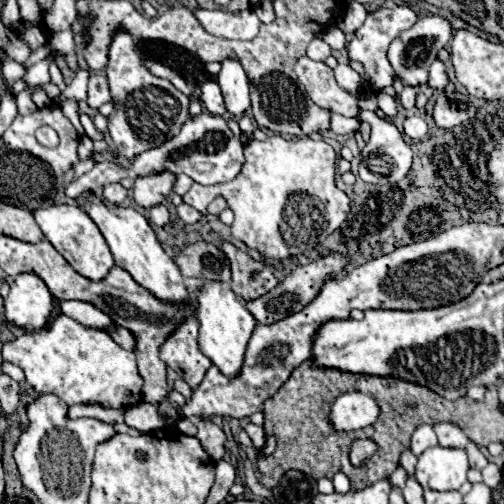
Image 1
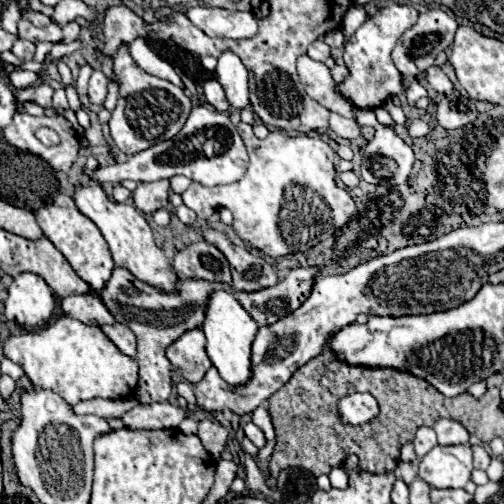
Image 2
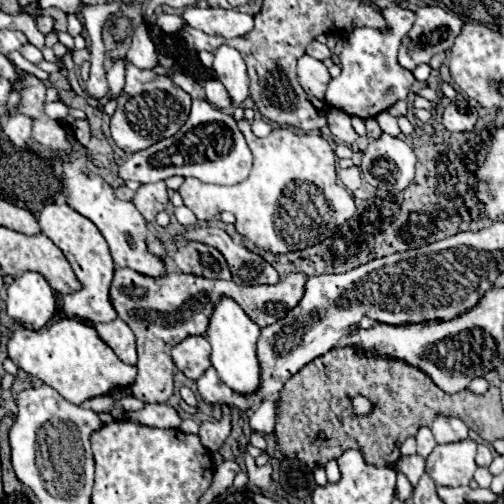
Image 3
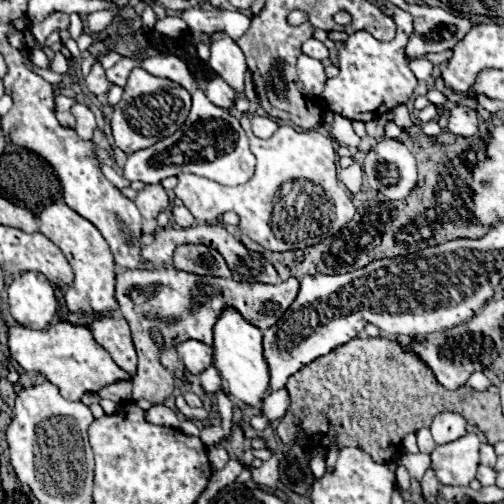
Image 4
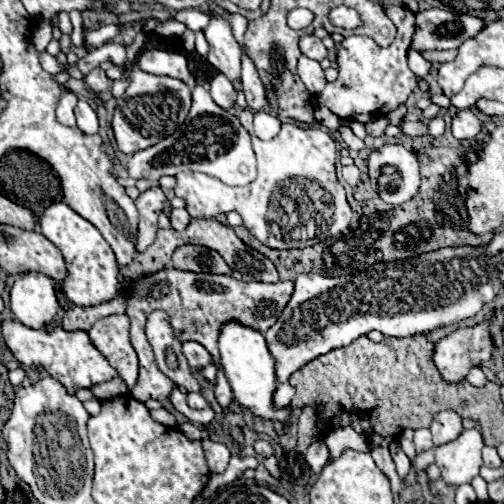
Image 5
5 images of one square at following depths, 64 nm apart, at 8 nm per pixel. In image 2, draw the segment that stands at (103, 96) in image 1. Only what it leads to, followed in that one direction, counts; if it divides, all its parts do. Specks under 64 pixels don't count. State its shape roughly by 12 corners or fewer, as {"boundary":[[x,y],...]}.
{"boundary":[[100,70],[92,72],[88,98],[102,104],[108,94],[108,78]]}

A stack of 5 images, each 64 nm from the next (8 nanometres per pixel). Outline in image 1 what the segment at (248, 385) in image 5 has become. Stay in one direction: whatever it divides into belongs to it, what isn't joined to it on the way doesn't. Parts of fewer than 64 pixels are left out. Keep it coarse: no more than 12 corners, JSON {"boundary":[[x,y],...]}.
{"boundary":[[222,282],[194,292],[198,346],[236,376],[256,328]]}

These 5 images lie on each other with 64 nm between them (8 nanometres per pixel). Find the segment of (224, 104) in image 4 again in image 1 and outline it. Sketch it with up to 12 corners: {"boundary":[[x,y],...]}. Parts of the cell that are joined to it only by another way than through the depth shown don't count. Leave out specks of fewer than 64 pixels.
{"boundary":[[200,86],[200,100],[210,114],[226,114],[220,86]]}

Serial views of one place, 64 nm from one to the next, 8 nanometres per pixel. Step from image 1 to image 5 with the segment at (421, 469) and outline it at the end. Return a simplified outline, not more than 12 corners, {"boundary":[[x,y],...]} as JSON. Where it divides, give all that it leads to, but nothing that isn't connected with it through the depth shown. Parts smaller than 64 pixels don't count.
{"boundary":[[472,428],[436,446],[450,486],[468,484],[482,466],[482,434]]}

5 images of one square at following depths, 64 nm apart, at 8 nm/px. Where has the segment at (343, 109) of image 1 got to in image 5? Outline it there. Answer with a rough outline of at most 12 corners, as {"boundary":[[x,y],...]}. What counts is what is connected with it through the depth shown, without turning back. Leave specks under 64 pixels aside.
{"boundary":[[298,58],[298,76],[310,94],[326,86],[320,62]]}

